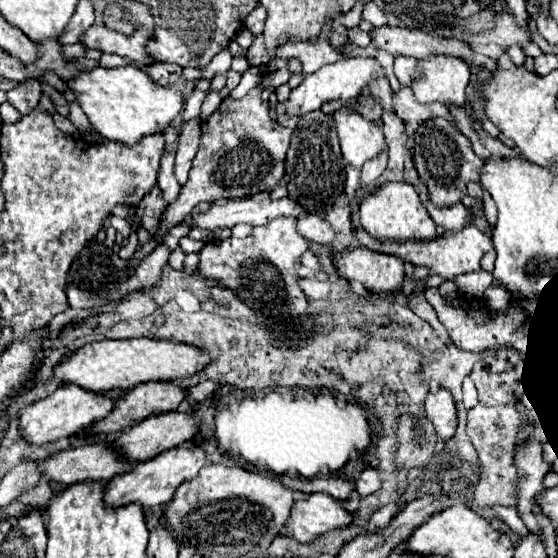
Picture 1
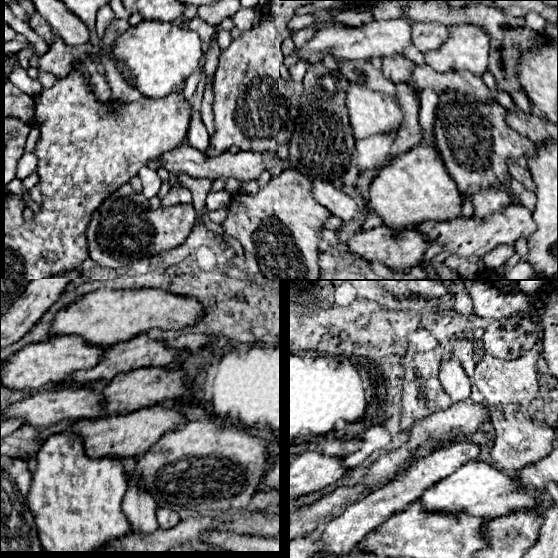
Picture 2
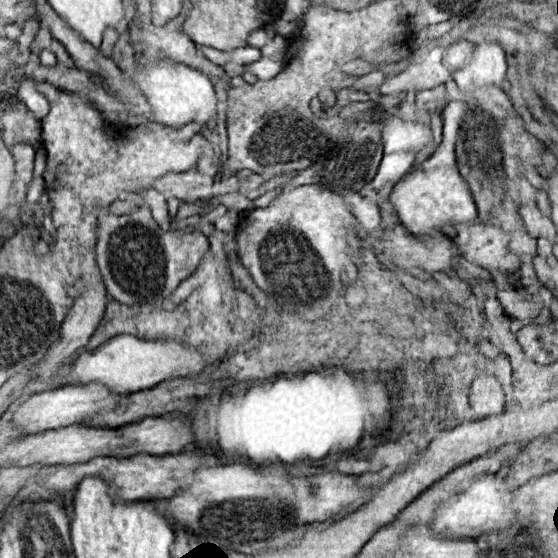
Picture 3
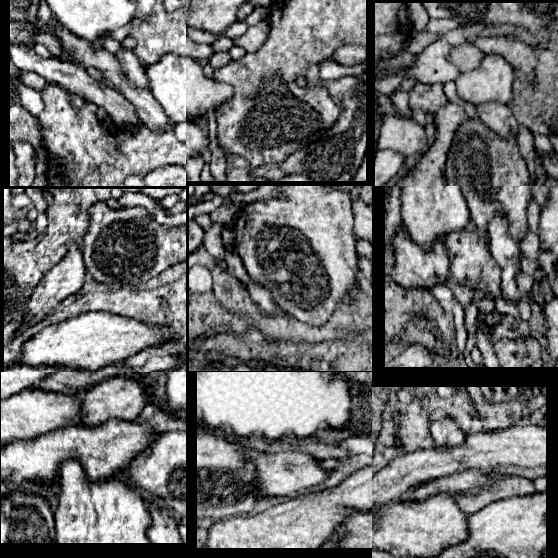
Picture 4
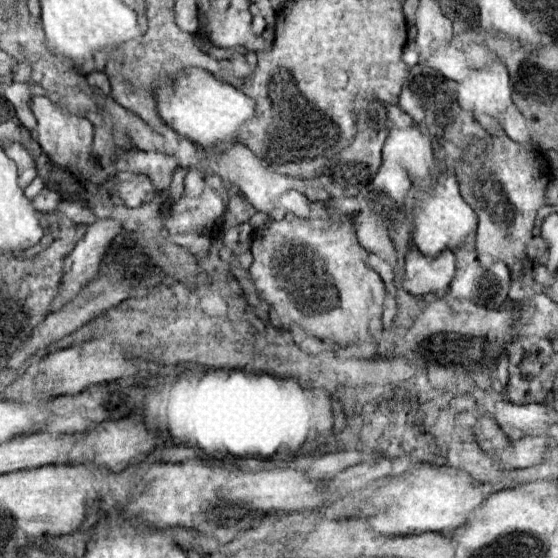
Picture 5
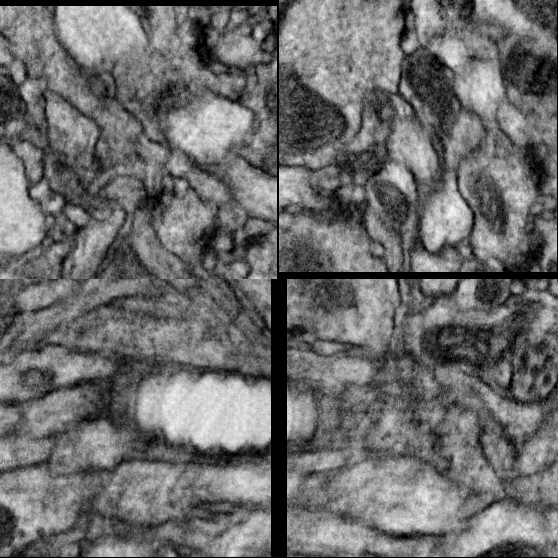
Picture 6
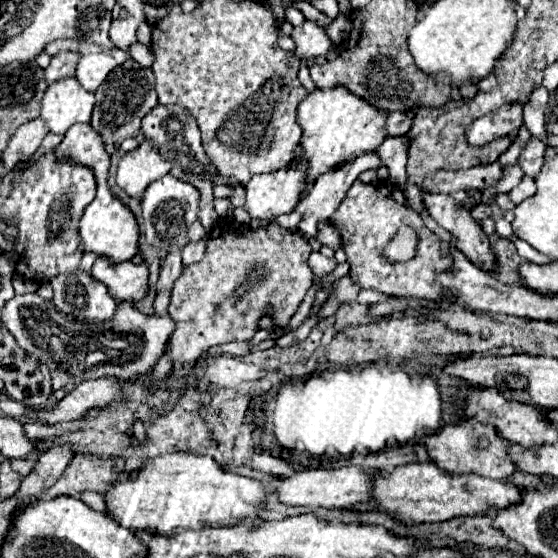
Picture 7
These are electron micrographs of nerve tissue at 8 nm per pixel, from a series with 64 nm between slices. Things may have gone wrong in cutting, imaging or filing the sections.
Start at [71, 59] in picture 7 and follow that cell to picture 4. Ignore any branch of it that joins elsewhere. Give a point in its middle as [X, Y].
[467, 57]

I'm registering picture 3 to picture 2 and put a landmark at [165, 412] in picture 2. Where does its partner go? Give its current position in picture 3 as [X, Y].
[199, 456]

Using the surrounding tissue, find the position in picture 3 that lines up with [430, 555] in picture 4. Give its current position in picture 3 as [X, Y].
[470, 537]

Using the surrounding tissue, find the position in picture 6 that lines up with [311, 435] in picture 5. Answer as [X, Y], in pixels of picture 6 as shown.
[319, 432]

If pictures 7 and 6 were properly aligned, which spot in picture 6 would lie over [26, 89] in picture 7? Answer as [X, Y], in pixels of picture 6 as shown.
[522, 77]

